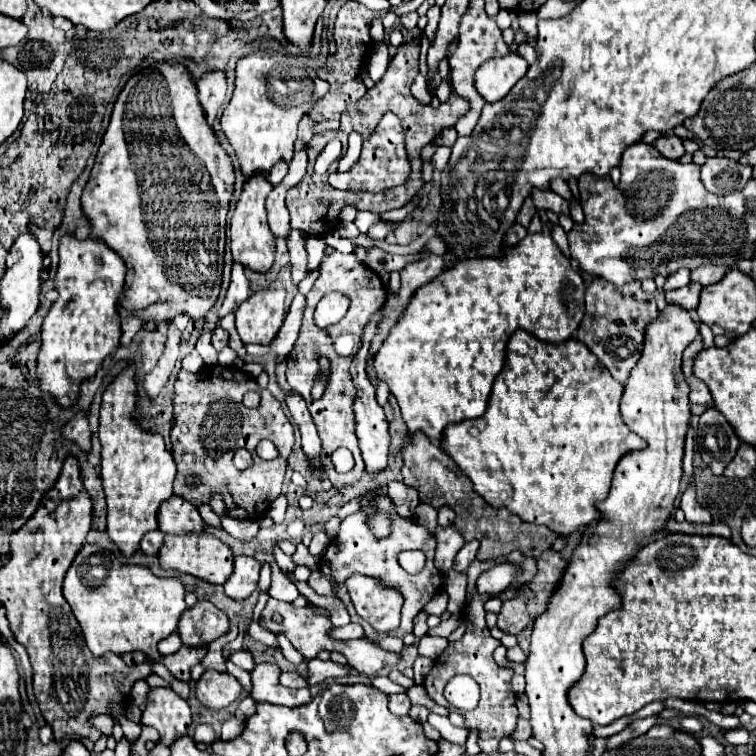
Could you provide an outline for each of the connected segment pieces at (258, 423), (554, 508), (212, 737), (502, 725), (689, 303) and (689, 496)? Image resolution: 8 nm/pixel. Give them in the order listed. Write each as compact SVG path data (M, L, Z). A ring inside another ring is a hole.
M204 366L200 372L180 370L174 382L174 426L170 430L172 456L178 464L174 494L194 506L210 504L210 498L220 494L224 498L226 516L236 520L260 520L278 498L282 492L286 458L294 446L294 430L288 418L282 416L282 408L274 408L272 412L246 408L242 396L248 390L258 390L256 380L234 366ZM264 438L272 440L280 450L280 456L272 462L266 462L256 454L256 444ZM240 448L246 448L254 458L254 464L248 470L236 470L232 464L232 456ZM190 472L202 480L194 490L186 486L186 476Z
M516 330L512 334L512 338L510 338L510 342L506 346L506 364L504 364L504 370L502 370L502 374L498 378L500 378L500 382L494 382L494 390L492 390L492 396L490 396L486 412L480 418L464 420L464 422L458 422L458 424L450 424L444 430L442 450L448 452L448 456L454 458L454 462L460 466L460 470L474 482L476 494L480 494L490 506L508 508L522 522L548 526L552 532L558 532L560 536L566 536L570 532L580 530L582 526L588 526L588 524L600 520L600 512L596 510L596 502L606 500L610 484L612 484L612 474L614 474L614 468L616 468L618 460L624 454L628 454L632 450L640 450L640 448L644 450L644 446L646 446L646 442L640 440L640 436L636 436L634 432L630 432L630 428L622 422L620 408L618 408L620 406L620 396L622 396L622 384L616 382L612 378L612 374L608 374L608 368L598 366L598 358L594 354L590 354L590 350L582 342L578 342L574 338L570 338L570 340L566 340L562 344L542 342L536 336L532 336L530 332L526 332L526 330Z
M198 725L195 729L193 739L195 743L208 744L210 742L217 740L218 736L211 726Z
M468 604L464 608L464 622L466 622L466 634L462 636L462 640L458 640L454 644L448 644L444 654L434 662L434 668L430 670L430 674L424 678L424 688L426 688L428 696L436 704L446 706L450 710L452 706L448 704L448 700L442 694L446 682L452 676L458 676L458 674L470 674L474 680L478 680L480 690L482 690L482 698L480 698L480 704L478 704L476 710L464 714L466 730L478 732L478 744L480 744L482 752L496 752L498 750L498 742L504 736L510 736L516 730L516 722L518 722L516 694L514 694L512 684L510 684L510 678L512 678L514 672L510 668L500 668L494 662L492 654L500 646L500 642L490 636L490 630L486 626L474 626L468 620Z
M690 282L690 284L686 284L686 286L678 288L678 290L666 292L666 302L678 304L678 306L682 306L682 308L686 308L686 310L696 310L698 298L700 298L700 290L702 290L700 284Z
M690 484L690 488L684 492L682 496L682 506L680 506L686 514L686 522L694 522L694 524L710 524L712 516L708 510L702 510L696 502L696 494L694 494L694 484Z

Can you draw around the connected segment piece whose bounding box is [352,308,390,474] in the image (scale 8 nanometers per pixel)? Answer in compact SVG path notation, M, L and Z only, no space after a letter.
M384 308L378 310L376 318L366 326L366 332L364 332L364 338L362 338L362 348L360 352L356 354L356 358L352 360L352 378L354 378L354 384L356 384L356 402L354 402L354 412L356 412L356 436L358 436L358 446L360 446L360 452L362 452L362 460L366 464L366 472L368 474L380 474L388 468L388 446L390 446L390 434L388 434L388 420L384 416L384 410L380 408L380 404L376 402L376 388L370 384L368 376L366 376L366 356L368 356L368 346L370 346L370 340L374 336L374 330L376 330L376 324L378 320L382 318L384 314Z

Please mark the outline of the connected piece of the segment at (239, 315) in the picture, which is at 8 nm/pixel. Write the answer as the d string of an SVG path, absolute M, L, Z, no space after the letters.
M260 290L236 310L236 330L244 344L270 344L284 320L284 290Z

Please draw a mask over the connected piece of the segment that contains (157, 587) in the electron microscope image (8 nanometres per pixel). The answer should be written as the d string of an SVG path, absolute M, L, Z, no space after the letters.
M84 546L80 554L74 558L70 570L64 578L64 598L68 600L86 640L86 646L94 656L102 656L106 652L126 654L126 652L144 652L146 656L163 658L158 654L156 644L178 630L178 620L188 608L184 602L184 586L178 578L158 578L144 566L128 566L120 564L118 558L110 552L102 552L96 546Z

